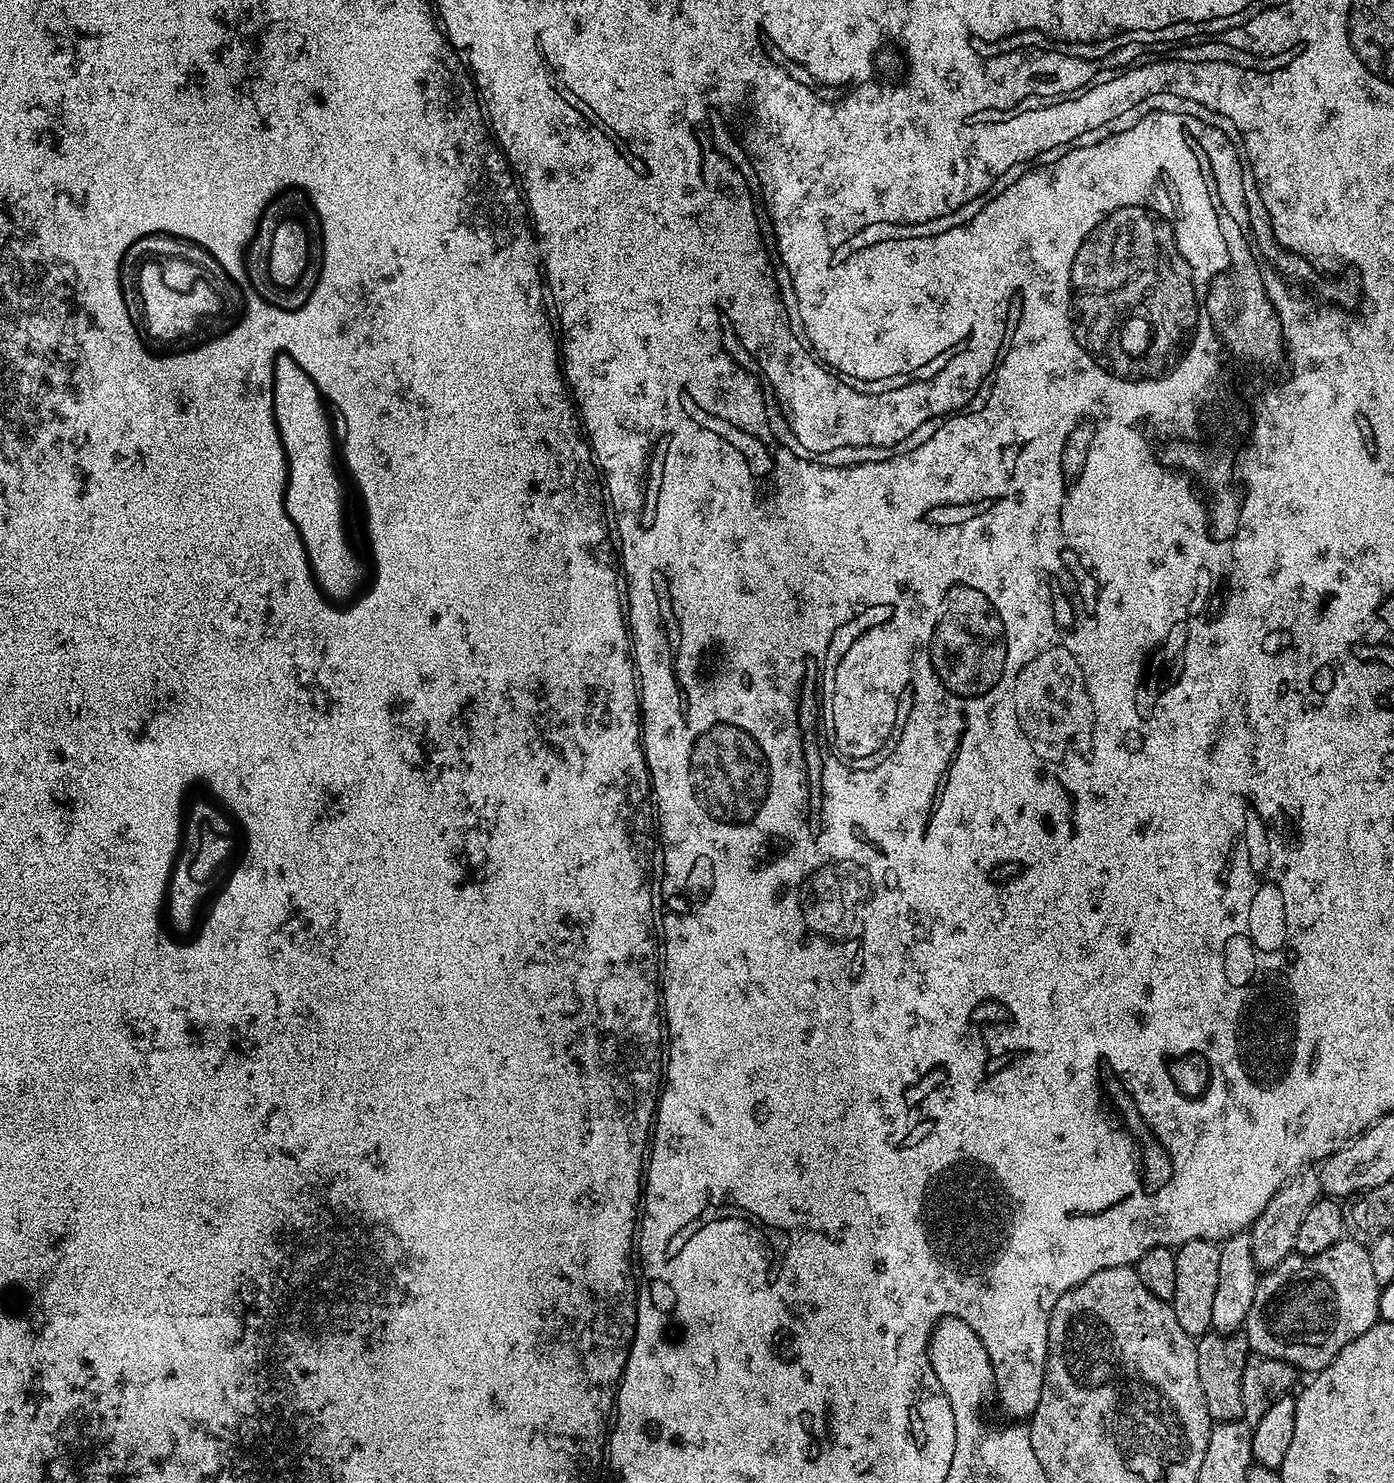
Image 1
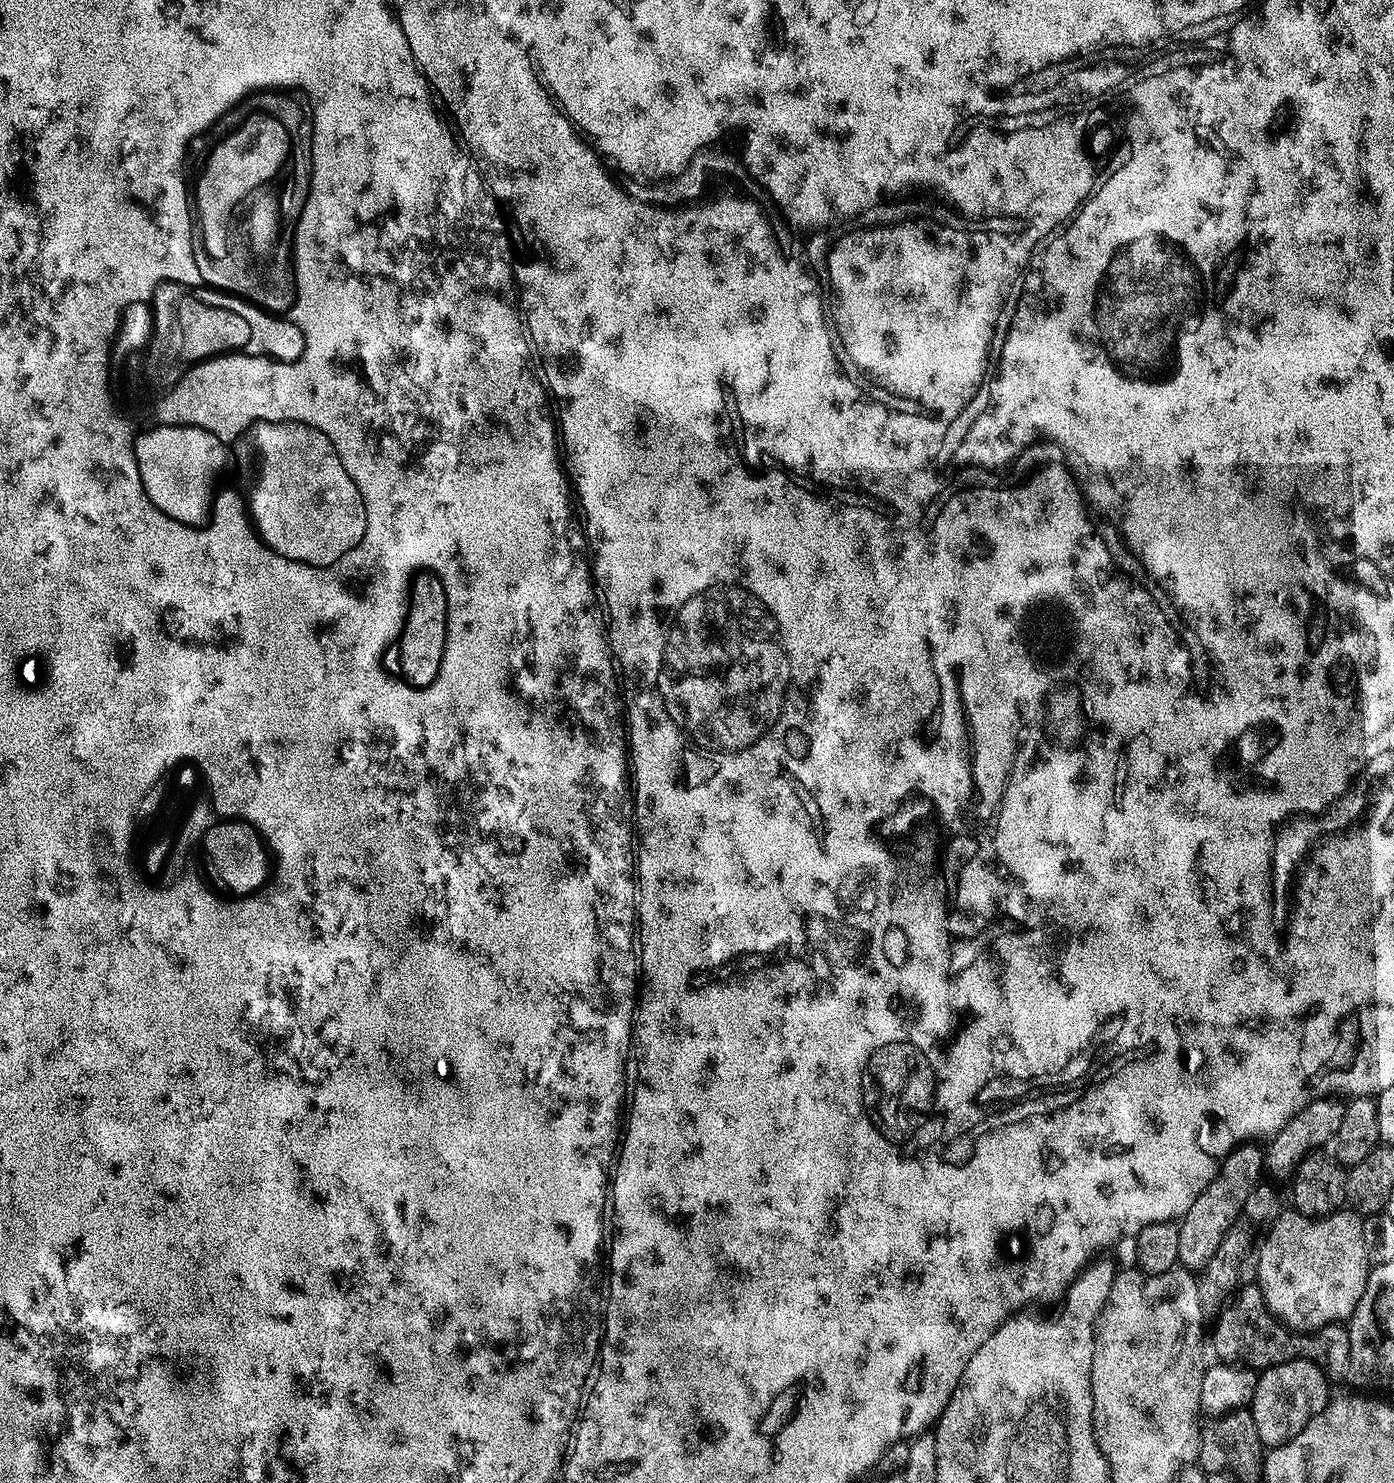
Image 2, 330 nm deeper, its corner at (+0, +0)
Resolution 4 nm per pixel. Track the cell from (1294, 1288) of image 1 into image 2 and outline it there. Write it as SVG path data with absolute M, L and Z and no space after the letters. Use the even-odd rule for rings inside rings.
M1295 1210L1287 1211L1273 1222L1254 1260L1255 1283L1262 1294L1265 1308L1285 1329L1297 1334L1311 1334L1328 1324L1348 1321L1358 1306L1358 1298L1362 1298L1362 1290L1366 1290L1370 1271L1366 1250L1362 1246L1360 1213L1337 1210L1326 1216L1309 1218Z

